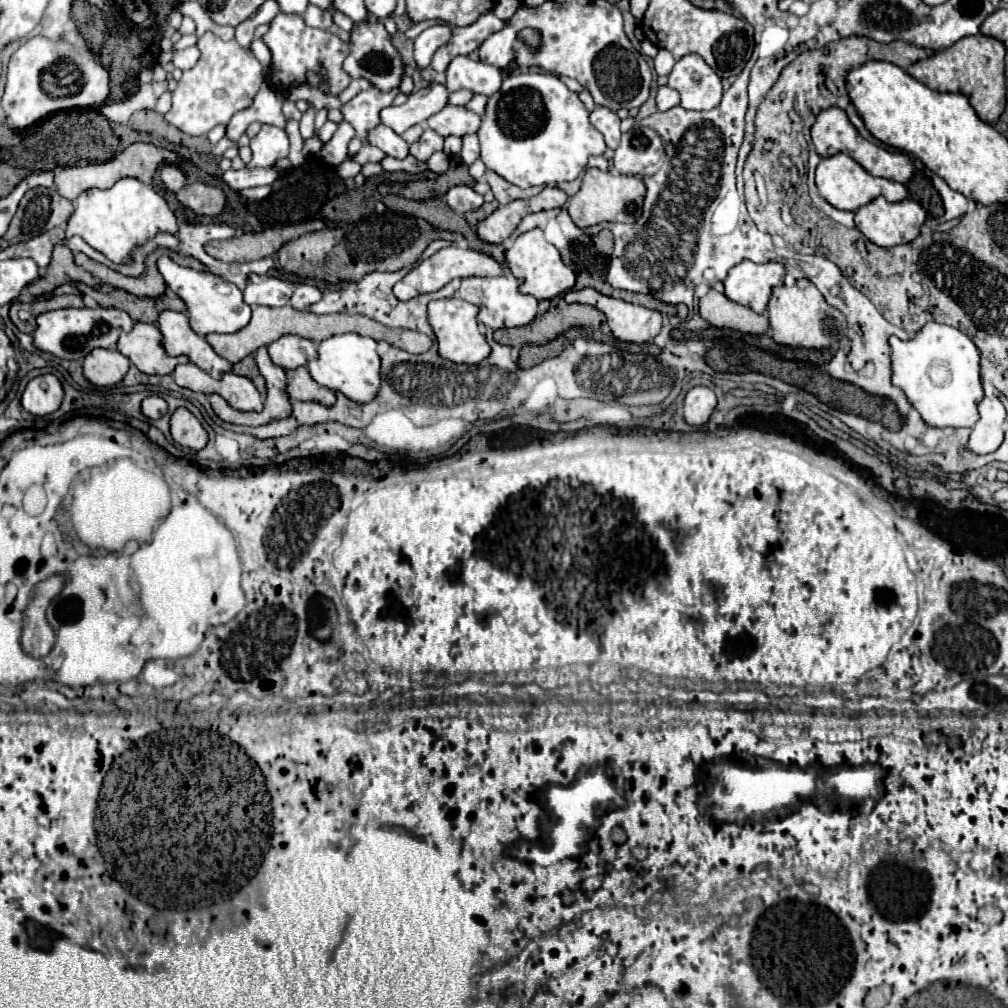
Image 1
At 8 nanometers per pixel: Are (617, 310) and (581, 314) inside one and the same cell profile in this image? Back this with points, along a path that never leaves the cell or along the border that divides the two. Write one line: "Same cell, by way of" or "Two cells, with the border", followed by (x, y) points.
Two cells, with the border (561, 298), (570, 304), (582, 303), (597, 307), (597, 309), (600, 309), (605, 314), (606, 325)

